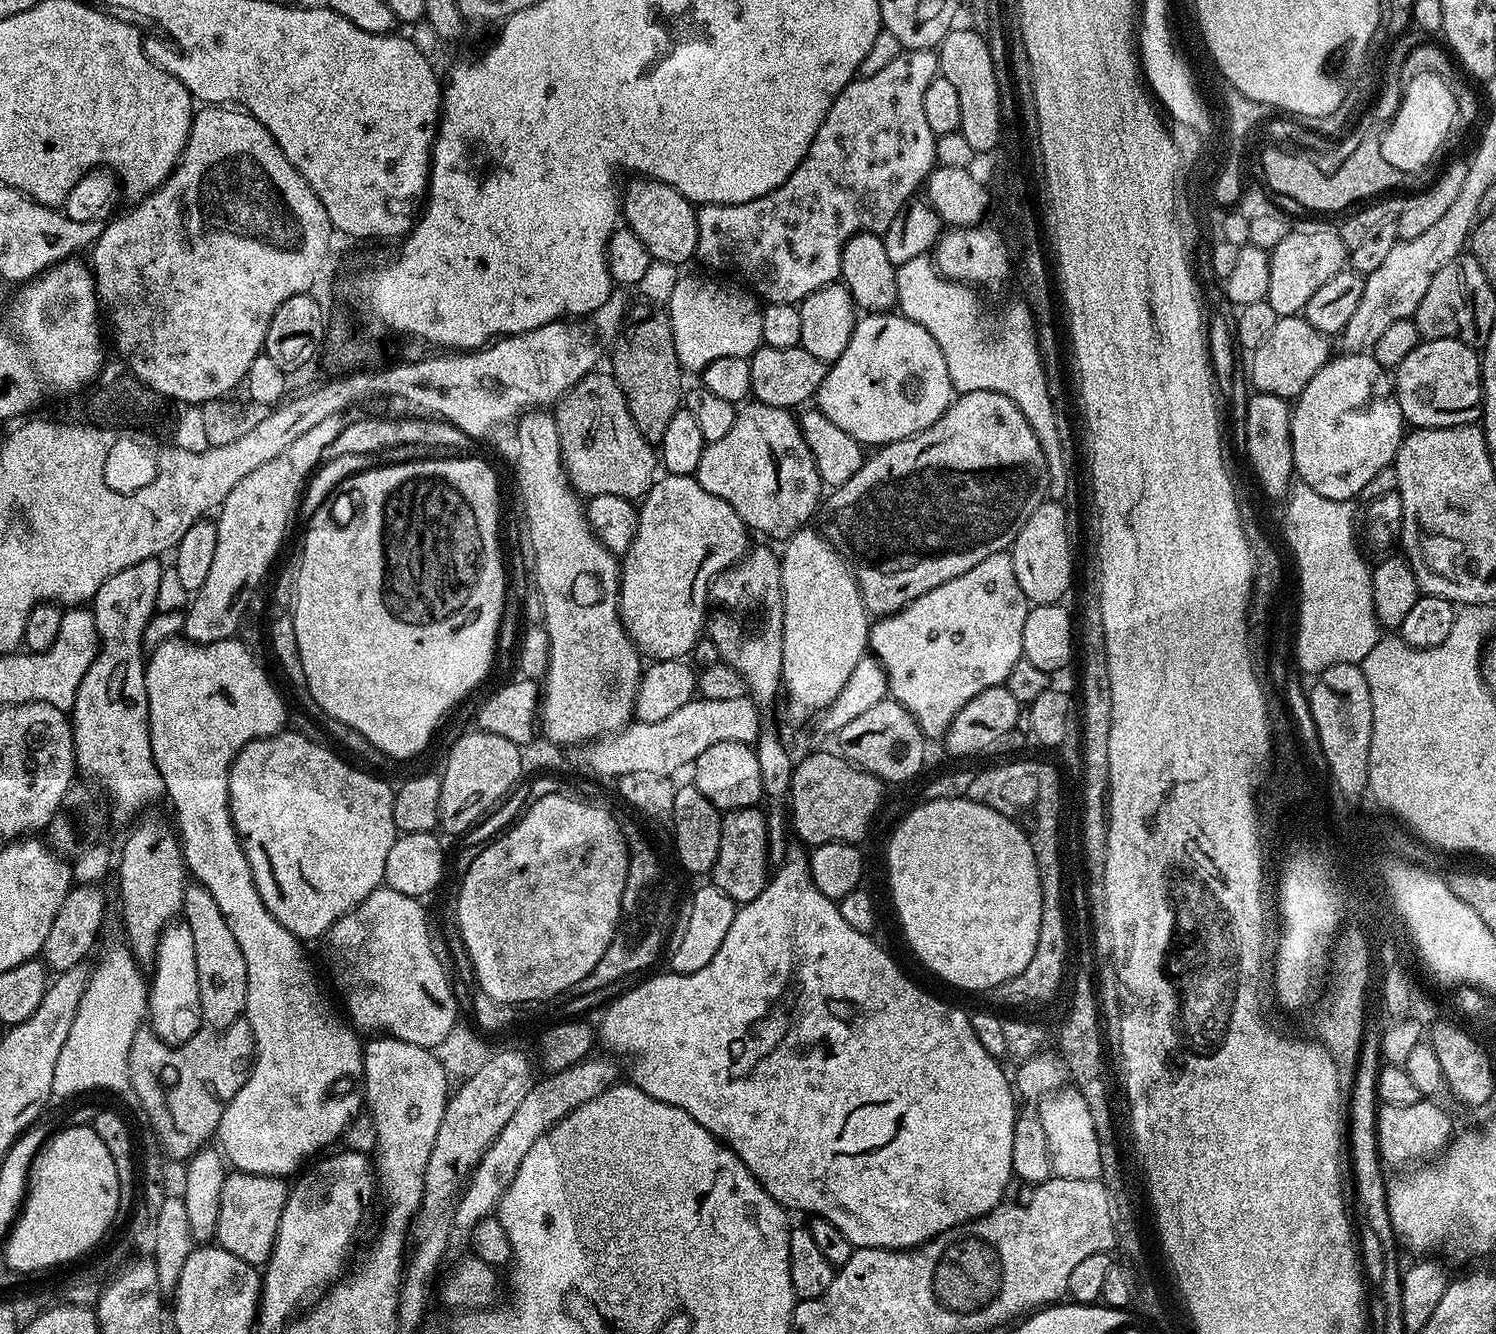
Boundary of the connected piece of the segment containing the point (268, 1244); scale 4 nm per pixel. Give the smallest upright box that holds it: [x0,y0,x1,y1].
[214,1171,289,1266]

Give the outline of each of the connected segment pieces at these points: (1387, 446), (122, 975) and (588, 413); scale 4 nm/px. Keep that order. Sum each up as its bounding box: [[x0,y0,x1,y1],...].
[[1291,354,1406,501],[52,949,149,1097],[560,370,658,502]]

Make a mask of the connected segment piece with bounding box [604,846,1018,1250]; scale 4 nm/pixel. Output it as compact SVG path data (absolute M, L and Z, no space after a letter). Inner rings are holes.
M789 847L784 865L775 871L776 876L774 874L774 879L765 885L762 894L737 911L726 939L722 946L718 946L718 954L714 954L702 970L694 970L690 974L665 970L661 976L642 981L637 988L622 993L609 1006L604 1016L604 1028L610 1039L636 1052L635 1087L656 1100L686 1110L686 1114L697 1120L711 1136L727 1144L732 1153L756 1175L760 1185L785 1209L797 1208L800 1212L834 1222L834 1226L846 1234L853 1249L912 1250L935 1241L932 1240L935 1236L950 1231L955 1224L964 1224L967 1220L975 1222L987 1216L1003 1201L1000 1199L1008 1188L1008 1179L1011 1181L1014 1176L1012 1155L1018 1096L1009 1073L1007 1076L1000 1069L1001 1061L991 1056L982 1042L978 1042L969 1013L951 1008L948 1004L940 1008L939 998L919 988L871 940L873 937L869 933L849 926L846 918L842 918L839 903L826 898L826 894L814 886L808 873L808 856L803 852L805 849L800 848Z

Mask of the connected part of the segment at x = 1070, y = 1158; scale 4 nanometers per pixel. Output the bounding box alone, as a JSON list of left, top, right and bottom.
[1038,1094,1099,1180]

